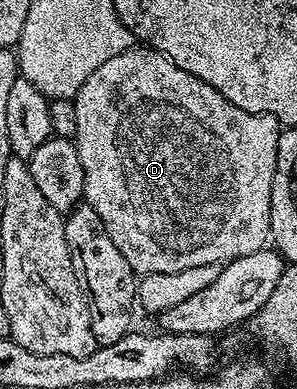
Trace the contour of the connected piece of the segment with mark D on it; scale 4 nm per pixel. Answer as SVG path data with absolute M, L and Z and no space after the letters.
M131 47L120 55L102 63L88 77L84 87L72 98L76 107L76 135L74 146L80 155L80 167L84 167L84 201L100 215L112 243L120 247L120 255L128 259L135 274L171 273L184 271L188 267L204 267L205 265L221 266L237 257L252 255L256 251L267 248L270 241L270 200L272 199L272 183L276 175L276 151L278 150L278 134L280 122L267 113L244 111L244 107L236 107L216 87L204 83L196 75L176 67L172 59L149 47Z

